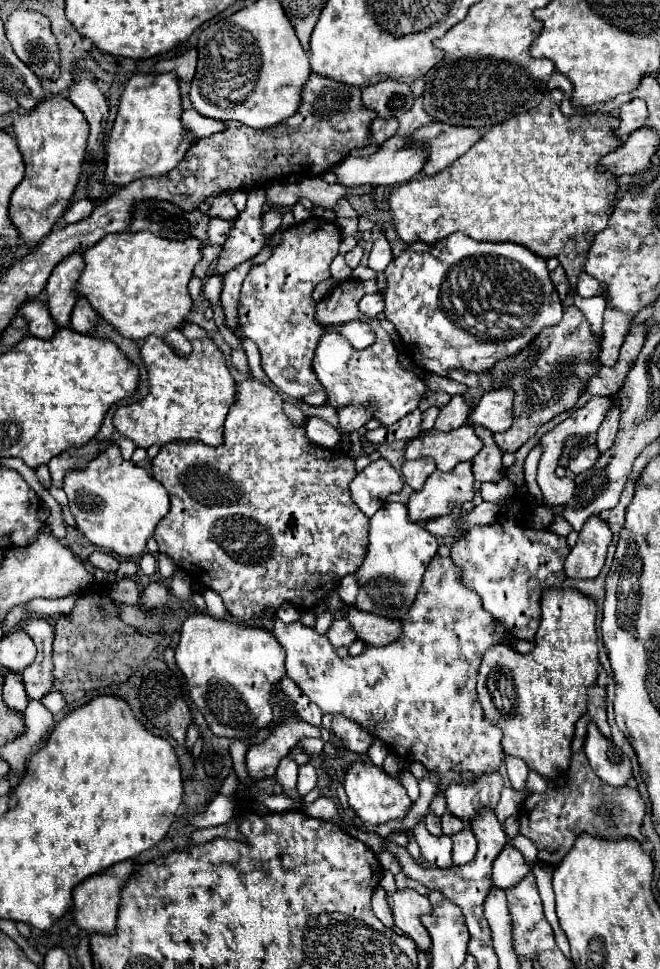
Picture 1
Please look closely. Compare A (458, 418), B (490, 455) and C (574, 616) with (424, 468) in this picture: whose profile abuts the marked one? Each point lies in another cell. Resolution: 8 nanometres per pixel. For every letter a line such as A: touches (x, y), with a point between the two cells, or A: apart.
A: apart
B: apart
C: apart

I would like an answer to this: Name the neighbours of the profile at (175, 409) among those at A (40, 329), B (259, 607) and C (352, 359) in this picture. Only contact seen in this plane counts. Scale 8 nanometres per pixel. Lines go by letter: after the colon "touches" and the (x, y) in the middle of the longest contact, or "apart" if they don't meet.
A: apart
B: touches (227, 415)
C: apart

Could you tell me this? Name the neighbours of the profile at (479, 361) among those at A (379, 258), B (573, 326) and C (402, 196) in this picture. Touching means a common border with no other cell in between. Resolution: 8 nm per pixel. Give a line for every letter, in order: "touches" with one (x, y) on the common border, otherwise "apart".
A: touches (388, 264)
B: touches (532, 342)
C: touches (488, 241)

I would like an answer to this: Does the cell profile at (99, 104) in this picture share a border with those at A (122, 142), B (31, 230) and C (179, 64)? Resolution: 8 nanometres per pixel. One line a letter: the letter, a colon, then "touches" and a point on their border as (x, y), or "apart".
A: touches (104, 151)
B: touches (86, 123)
C: apart

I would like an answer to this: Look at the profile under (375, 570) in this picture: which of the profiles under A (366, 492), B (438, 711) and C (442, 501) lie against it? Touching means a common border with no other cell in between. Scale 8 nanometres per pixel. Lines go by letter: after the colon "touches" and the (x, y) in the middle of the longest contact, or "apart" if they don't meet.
A: touches (378, 508)
B: touches (419, 588)
C: touches (409, 517)

